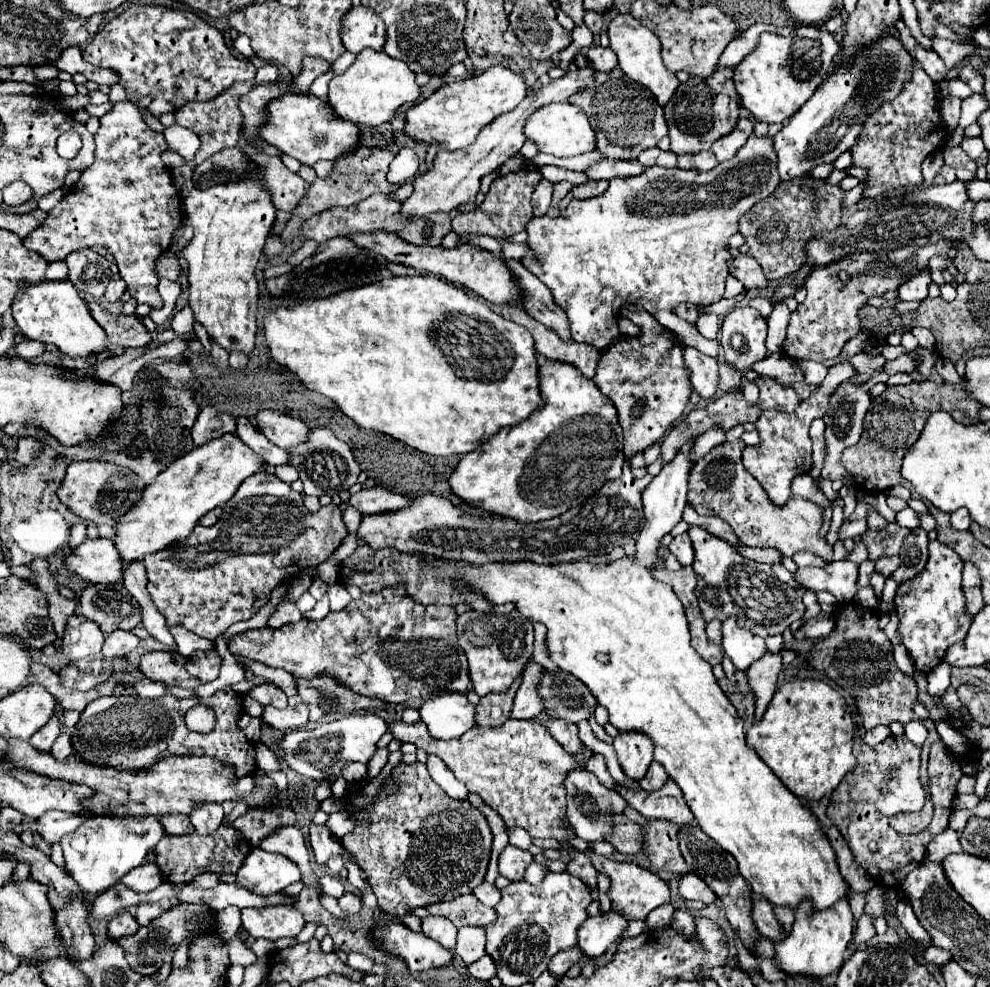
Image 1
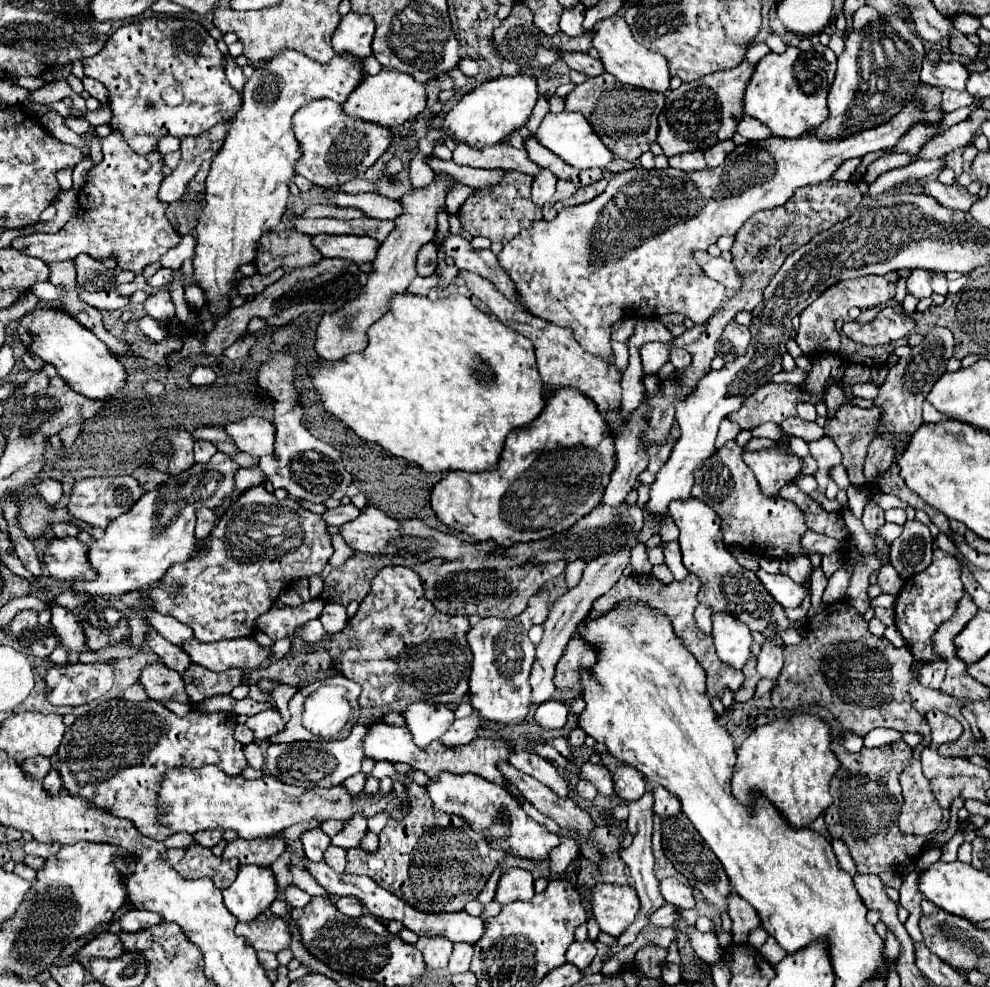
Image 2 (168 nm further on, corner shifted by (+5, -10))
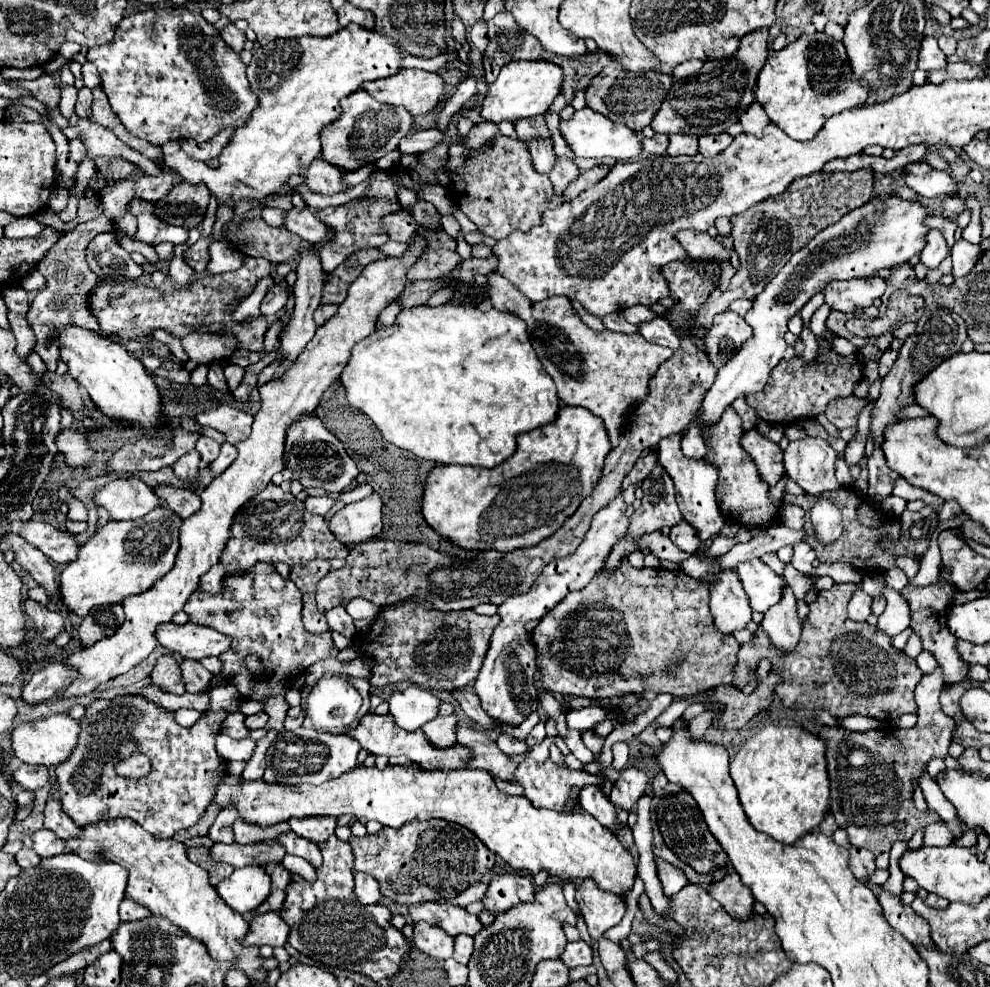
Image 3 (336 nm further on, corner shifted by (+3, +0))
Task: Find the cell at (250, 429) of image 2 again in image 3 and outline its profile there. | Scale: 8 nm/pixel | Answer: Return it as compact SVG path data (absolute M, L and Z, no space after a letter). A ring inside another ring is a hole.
M220 405L220 407L208 409L208 411L200 413L200 415L196 415L196 423L198 425L214 427L232 445L248 439L252 421L254 421L252 415L248 415L248 413L240 411L240 409L234 409L230 405Z

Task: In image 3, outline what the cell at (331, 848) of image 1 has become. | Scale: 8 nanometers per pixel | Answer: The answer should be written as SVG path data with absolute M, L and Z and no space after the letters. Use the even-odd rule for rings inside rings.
M304 817L304 819L292 819L292 821L288 821L288 825L300 837L304 837L304 839L308 839L312 843L324 843L330 835L334 835L336 819Z

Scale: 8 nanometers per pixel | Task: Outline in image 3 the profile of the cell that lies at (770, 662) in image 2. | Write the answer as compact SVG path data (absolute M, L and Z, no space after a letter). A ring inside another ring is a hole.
M784 583L782 599L776 603L776 607L764 613L762 627L772 639L772 643L776 645L776 649L788 653L800 641L800 625L802 621L798 619L798 613L796 613L796 597L790 585Z

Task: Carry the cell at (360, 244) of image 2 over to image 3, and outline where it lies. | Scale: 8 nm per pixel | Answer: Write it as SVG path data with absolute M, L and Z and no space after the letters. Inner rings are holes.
M292 207L290 211L284 211L284 227L314 245L320 245L328 239L324 223L320 223L320 219L308 207L304 209Z

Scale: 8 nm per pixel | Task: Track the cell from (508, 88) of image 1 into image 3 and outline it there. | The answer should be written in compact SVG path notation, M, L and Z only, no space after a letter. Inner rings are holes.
M544 59L510 61L508 65L502 67L498 79L490 85L490 91L488 91L488 95L484 99L484 107L482 107L482 117L492 123L500 123L504 119L510 119L514 123L524 117L542 115L548 111L548 107L560 95L562 81L564 81L562 69L550 61L544 61Z

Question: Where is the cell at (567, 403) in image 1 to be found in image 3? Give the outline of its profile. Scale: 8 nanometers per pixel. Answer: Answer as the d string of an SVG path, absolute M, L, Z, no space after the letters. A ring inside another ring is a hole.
M562 405L554 423L518 435L516 453L494 469L436 465L426 477L422 515L442 539L448 539L452 545L464 551L494 549L500 553L510 553L510 549L538 545L540 541L548 539L556 529L560 529L560 525L580 507L582 499L592 493L610 449L612 445L600 417L594 417L592 413L588 413L588 409L582 407Z

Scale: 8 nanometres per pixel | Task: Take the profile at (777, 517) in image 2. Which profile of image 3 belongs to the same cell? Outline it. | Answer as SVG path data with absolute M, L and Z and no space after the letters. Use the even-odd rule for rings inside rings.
M728 407L720 421L716 425L710 425L704 429L704 439L708 445L706 459L714 465L718 465L718 485L716 485L716 499L720 503L720 509L724 517L734 519L740 525L754 525L754 527L770 527L776 525L778 519L778 505L772 505L768 499L768 485L758 477L758 469L754 461L746 455L746 451L740 447L742 437L742 421L738 413Z

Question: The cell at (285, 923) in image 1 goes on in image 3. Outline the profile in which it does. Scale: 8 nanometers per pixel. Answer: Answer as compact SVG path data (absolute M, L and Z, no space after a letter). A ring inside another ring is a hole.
M268 911L264 915L252 917L250 921L250 929L246 933L246 937L240 941L244 947L262 947L262 945L270 945L270 947L282 947L288 941L288 925L284 925L284 921L280 919L278 913Z

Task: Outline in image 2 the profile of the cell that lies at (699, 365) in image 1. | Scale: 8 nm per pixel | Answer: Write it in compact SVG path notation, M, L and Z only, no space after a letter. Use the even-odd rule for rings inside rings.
M672 349L670 353L670 363L682 371L682 367L688 367L690 365L690 353L686 353L684 349Z

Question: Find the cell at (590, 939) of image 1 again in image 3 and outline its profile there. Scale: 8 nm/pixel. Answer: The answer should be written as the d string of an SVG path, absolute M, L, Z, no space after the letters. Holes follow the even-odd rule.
M576 941L576 943L566 945L560 959L568 969L574 969L574 967L580 967L580 965L592 965L594 957L592 957L592 949L590 949L588 943Z

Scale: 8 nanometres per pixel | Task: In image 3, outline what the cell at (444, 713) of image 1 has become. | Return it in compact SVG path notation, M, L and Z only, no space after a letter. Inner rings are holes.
M408 687L390 695L388 713L394 717L398 727L414 731L438 715L438 703L440 701L432 693L420 687Z

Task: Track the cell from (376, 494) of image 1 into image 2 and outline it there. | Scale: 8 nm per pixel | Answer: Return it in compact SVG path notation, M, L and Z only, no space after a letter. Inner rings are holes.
M348 503L348 505L340 505L340 507L336 507L336 509L328 509L328 511L322 515L322 519L324 519L328 525L340 527L340 525L356 519L360 513L362 513L362 511L360 511L358 507L354 507L352 503Z

